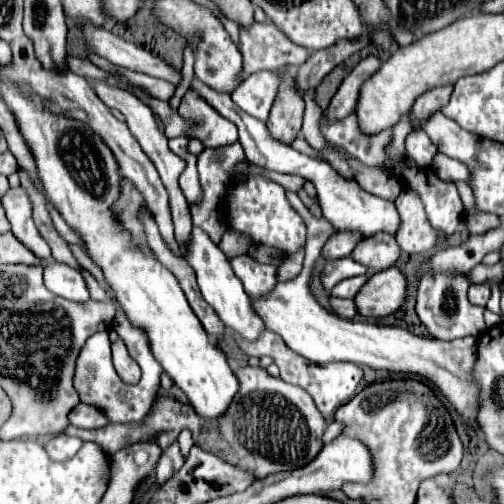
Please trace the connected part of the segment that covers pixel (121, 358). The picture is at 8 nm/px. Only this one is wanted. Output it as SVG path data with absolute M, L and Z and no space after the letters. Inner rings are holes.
M118 338L114 344L112 344L112 358L114 358L114 368L118 372L118 376L124 380L124 382L138 382L140 380L140 368L138 364L130 358L128 350L126 350L126 344Z

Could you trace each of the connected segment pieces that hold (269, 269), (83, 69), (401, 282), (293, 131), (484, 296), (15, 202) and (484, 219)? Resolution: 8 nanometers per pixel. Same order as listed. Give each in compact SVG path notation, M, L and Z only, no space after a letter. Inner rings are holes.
M234 256L230 264L250 298L266 296L276 284L276 266L264 266L252 256Z
M67 55L66 63L72 72L83 77L102 80L107 76L106 71L94 65L87 58L83 60L80 57Z
M386 268L368 278L358 296L354 296L358 314L364 318L382 318L396 312L406 298L406 278L398 268Z
M288 68L280 78L282 78L280 92L266 120L266 128L276 140L282 140L282 144L292 144L292 140L300 134L300 128L302 128L304 100L294 86L292 68Z
M474 284L474 286L470 286L470 290L468 290L468 300L470 300L472 304L476 304L476 306L486 306L490 294L492 294L492 290L490 290L488 286L484 286L484 284Z
M22 187L10 188L6 196L2 198L2 206L6 210L6 216L12 224L12 234L30 250L34 256L40 256L40 260L50 258L50 246L44 242L44 238L34 228L32 220L32 205Z
M478 212L468 219L465 219L466 228L469 234L482 234L492 228L498 227L501 219L497 215L485 212Z

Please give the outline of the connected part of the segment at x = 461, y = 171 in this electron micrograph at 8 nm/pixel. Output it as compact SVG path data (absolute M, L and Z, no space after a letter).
M437 152L433 159L432 168L434 172L438 172L438 176L442 176L442 180L464 180L468 182L470 178L470 170L462 164L462 162L446 156L441 152Z

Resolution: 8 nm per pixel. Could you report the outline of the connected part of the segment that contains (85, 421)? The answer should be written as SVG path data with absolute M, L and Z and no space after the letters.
M78 404L70 416L68 416L70 424L76 428L102 428L104 424L108 424L108 420L92 406L88 404Z

